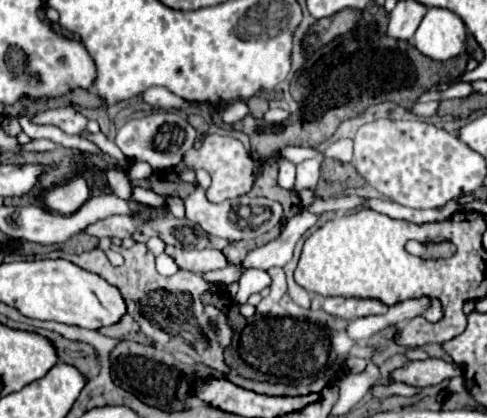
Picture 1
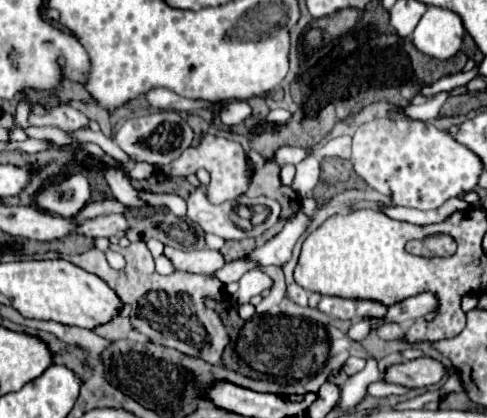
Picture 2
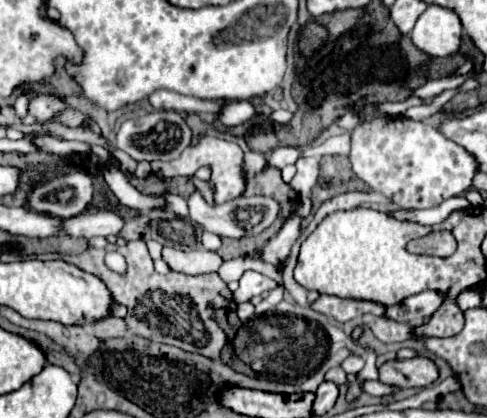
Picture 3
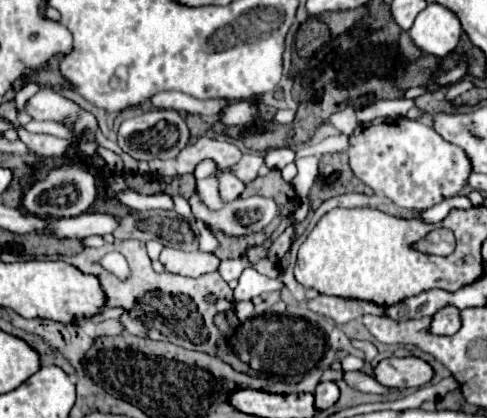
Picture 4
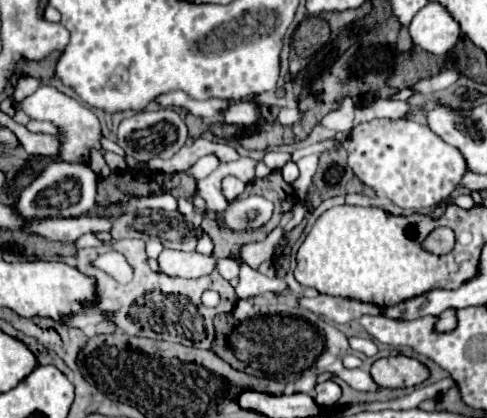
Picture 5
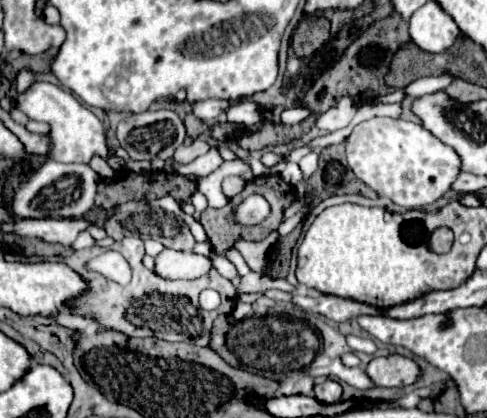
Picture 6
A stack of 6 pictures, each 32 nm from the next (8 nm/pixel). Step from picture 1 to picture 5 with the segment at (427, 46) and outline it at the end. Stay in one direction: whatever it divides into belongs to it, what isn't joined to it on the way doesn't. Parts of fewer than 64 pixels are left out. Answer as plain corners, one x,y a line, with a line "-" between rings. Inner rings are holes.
428,2
414,16
408,30
418,48
438,56
450,52
460,38
460,24
438,2

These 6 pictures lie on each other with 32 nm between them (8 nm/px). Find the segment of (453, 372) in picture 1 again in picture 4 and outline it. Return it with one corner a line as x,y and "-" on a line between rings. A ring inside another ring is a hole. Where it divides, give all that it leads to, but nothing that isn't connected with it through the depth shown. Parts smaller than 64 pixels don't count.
388,358
374,368
376,380
388,388
420,388
434,378
434,368
422,358

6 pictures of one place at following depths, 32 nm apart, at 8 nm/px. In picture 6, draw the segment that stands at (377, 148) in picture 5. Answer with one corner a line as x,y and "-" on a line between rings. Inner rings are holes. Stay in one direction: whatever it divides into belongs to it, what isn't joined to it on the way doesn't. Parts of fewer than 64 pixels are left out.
372,118
354,126
346,140
346,156
356,178
406,210
432,206
452,190
462,172
462,160
452,146
440,142
424,126
402,118

